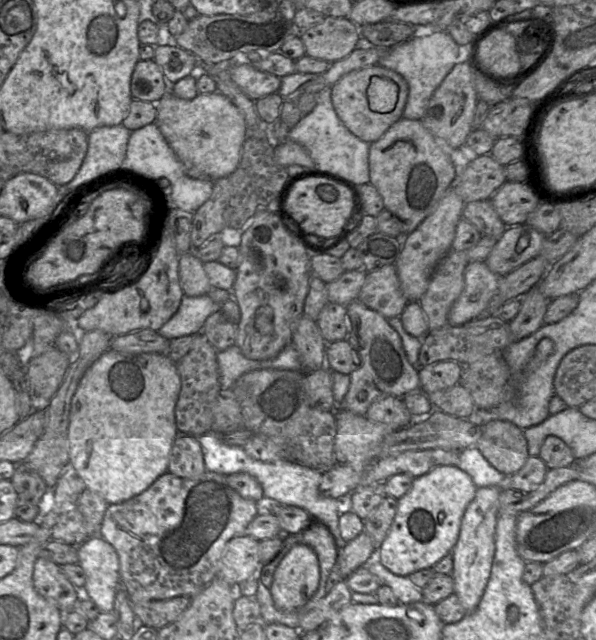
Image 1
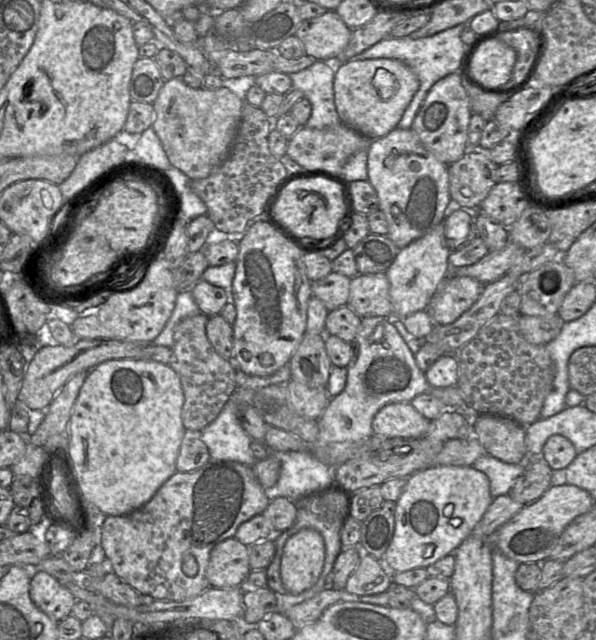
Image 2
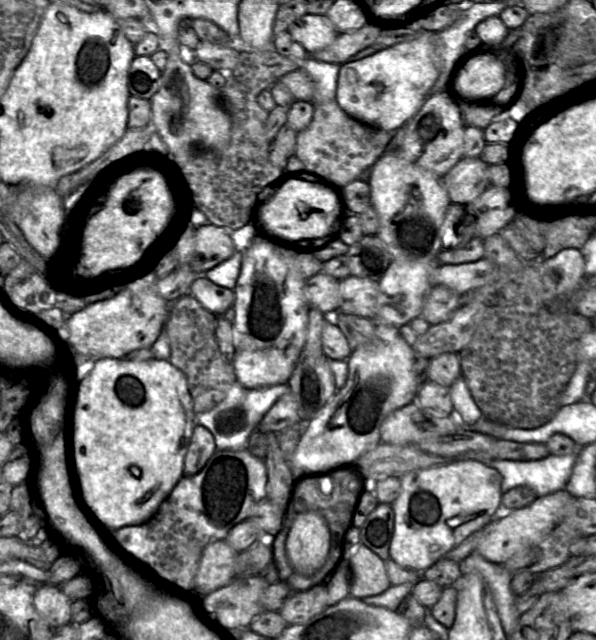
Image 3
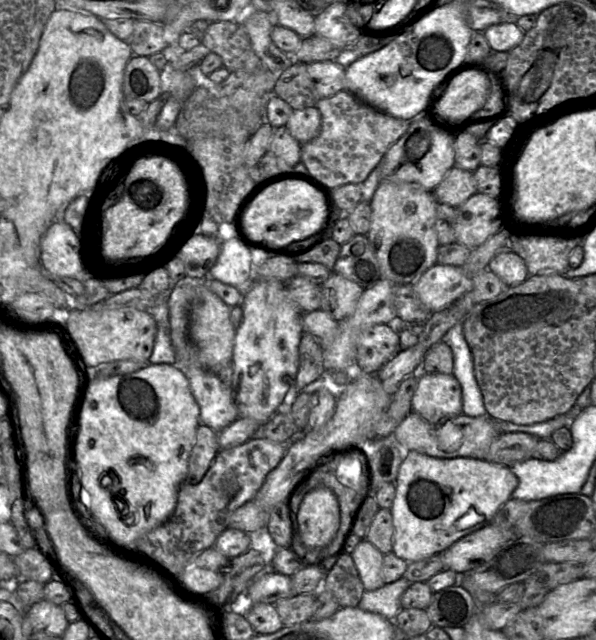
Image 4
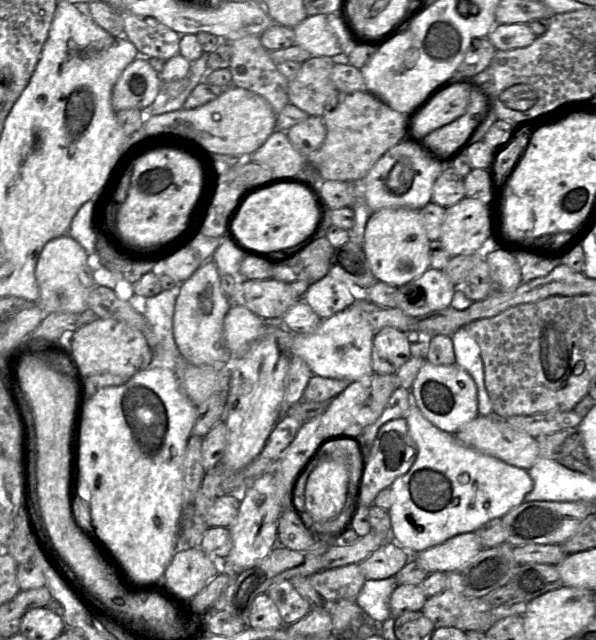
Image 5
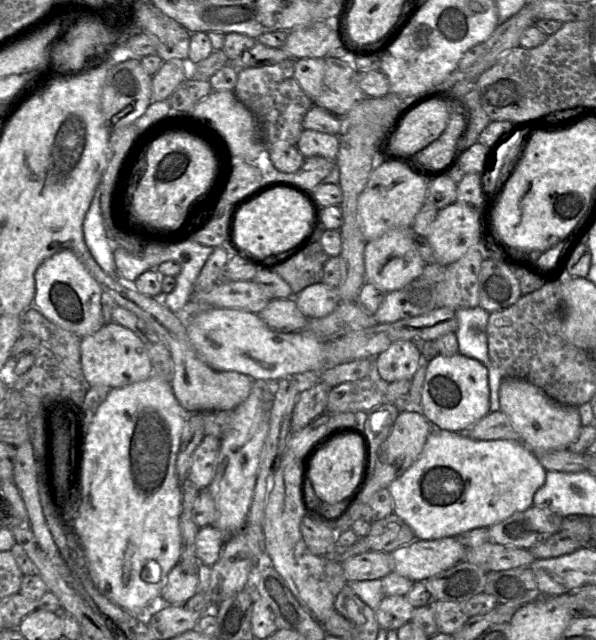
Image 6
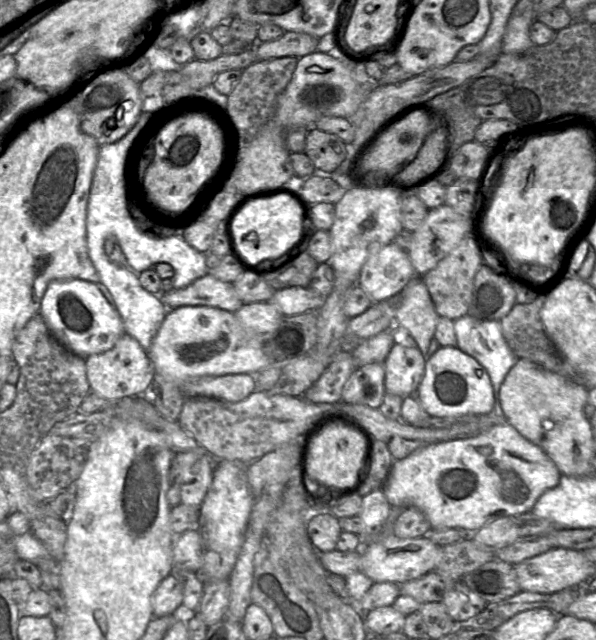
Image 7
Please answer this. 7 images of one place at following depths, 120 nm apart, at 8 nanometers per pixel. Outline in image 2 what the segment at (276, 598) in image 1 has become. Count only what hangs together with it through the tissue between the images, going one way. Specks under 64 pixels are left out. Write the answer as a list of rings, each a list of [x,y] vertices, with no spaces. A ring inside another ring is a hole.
[[[305,528],[288,538],[280,566],[287,592],[297,595],[313,587],[323,571],[324,560],[324,539],[316,530]]]

